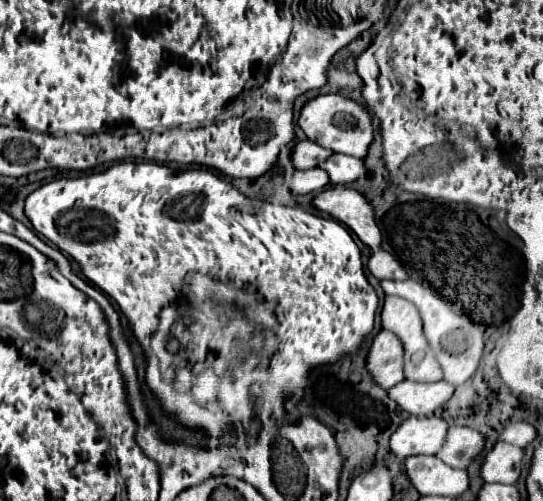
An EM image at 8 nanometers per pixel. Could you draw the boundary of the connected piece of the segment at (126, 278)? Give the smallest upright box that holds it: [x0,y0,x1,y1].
[24,162,378,438]

